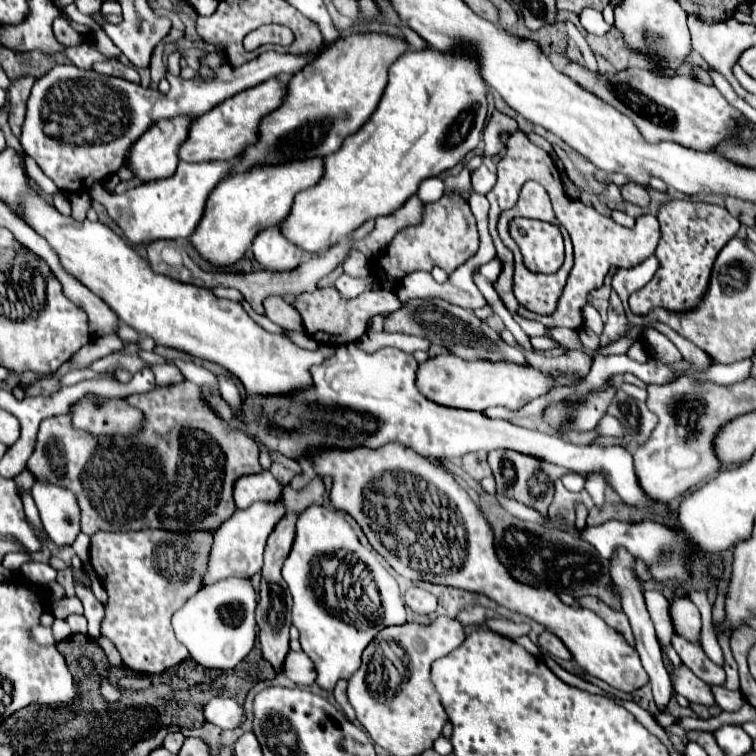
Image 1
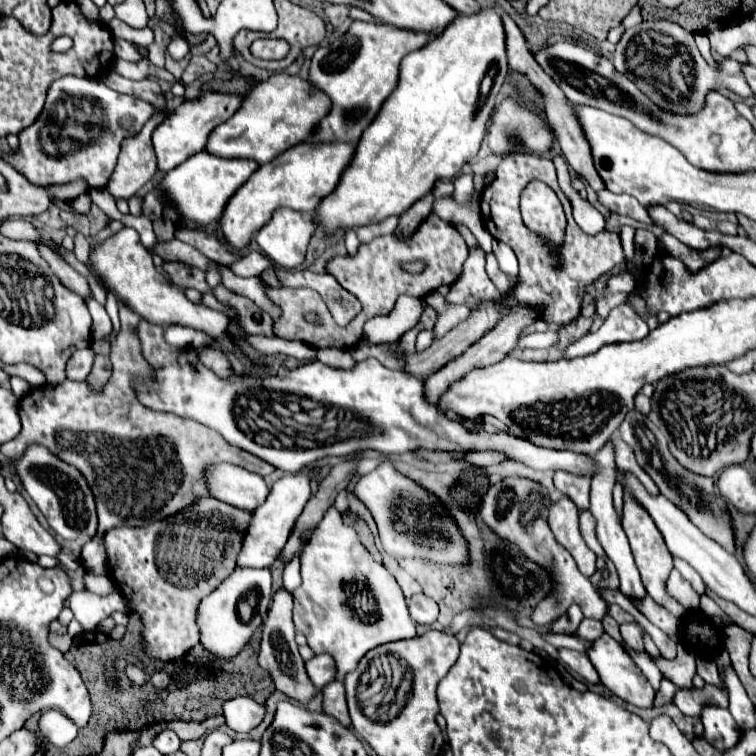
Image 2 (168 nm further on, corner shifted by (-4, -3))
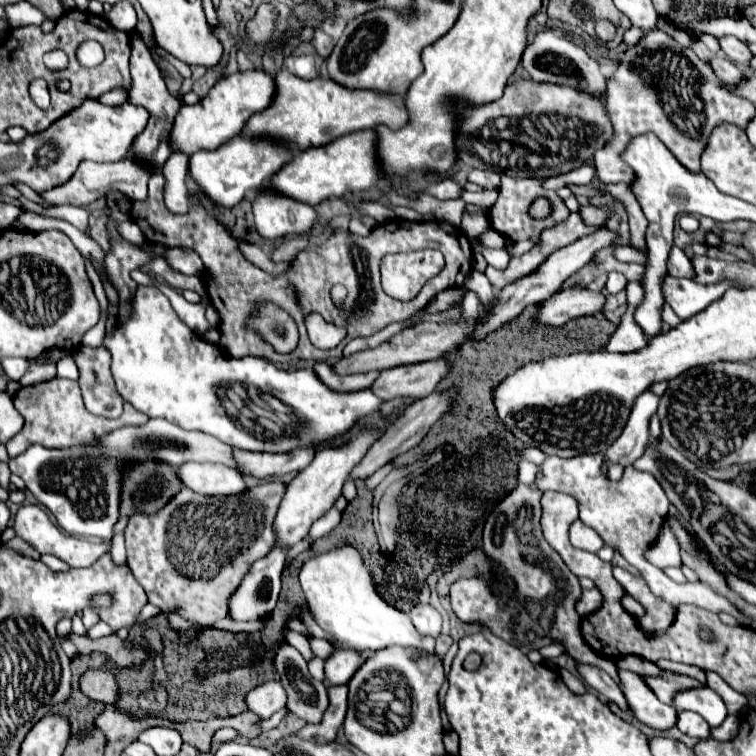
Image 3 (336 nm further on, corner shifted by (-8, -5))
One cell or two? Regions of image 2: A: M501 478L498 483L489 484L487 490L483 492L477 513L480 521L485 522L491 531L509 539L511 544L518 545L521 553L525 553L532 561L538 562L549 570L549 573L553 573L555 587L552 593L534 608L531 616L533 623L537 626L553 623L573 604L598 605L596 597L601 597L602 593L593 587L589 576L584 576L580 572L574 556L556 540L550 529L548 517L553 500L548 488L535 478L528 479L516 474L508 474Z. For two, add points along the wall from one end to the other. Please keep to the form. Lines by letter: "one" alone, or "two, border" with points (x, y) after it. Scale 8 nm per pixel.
A: one

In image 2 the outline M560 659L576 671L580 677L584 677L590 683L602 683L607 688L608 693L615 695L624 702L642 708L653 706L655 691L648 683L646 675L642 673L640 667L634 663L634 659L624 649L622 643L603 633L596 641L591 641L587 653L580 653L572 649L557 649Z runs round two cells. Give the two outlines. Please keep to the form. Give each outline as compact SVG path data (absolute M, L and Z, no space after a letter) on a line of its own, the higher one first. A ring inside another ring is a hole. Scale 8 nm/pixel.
M603 633L596 641L591 641L587 654L594 669L598 672L600 684L602 683L607 688L608 693L636 707L650 708L653 706L655 691L648 683L646 675L642 673L640 667L634 663L634 659L626 652L622 643L607 633Z
M557 649L560 659L572 669L576 671L580 677L584 677L586 681L590 683L600 683L598 672L594 669L590 658L588 658L587 653L580 653L580 651L575 651L572 649Z

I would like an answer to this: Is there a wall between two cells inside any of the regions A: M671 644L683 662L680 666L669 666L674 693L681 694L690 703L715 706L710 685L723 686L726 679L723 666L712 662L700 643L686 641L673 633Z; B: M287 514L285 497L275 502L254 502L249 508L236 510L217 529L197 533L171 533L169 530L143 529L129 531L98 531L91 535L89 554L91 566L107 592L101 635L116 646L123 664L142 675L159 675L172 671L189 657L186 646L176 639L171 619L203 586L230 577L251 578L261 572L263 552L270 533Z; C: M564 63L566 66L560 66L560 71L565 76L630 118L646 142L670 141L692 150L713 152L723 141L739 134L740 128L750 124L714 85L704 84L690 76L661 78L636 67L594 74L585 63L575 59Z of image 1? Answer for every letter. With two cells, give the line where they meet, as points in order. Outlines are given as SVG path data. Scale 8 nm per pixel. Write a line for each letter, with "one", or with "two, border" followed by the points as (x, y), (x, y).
A: two, border (683, 663), (696, 675), (709, 685)
B: two, border (216, 529), (206, 563), (206, 571), (202, 576), (201, 583), (203, 585)
C: one

